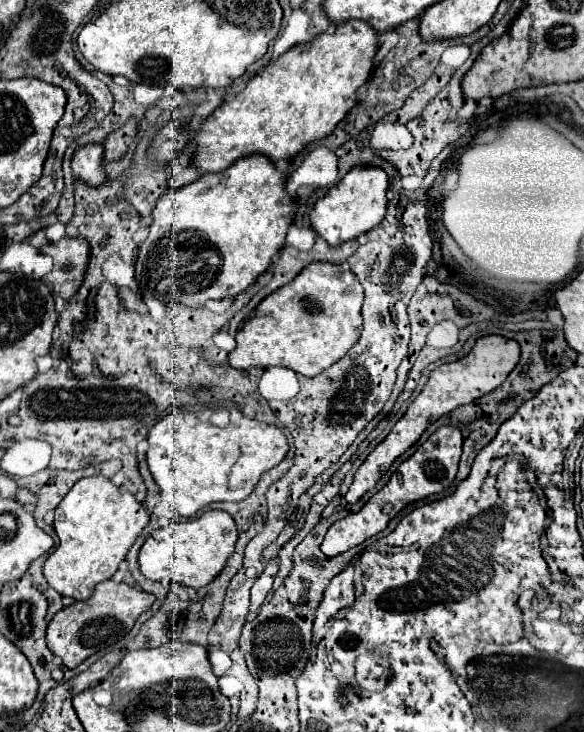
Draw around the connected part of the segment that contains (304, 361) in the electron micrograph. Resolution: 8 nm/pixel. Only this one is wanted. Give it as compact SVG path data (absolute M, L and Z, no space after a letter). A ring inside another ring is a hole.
M314 261L306 265L296 279L274 293L270 293L258 307L252 311L250 319L244 321L244 325L236 333L236 349L228 355L228 363L234 369L250 369L250 367L288 367L296 373L302 373L306 377L320 375L324 369L334 365L340 357L348 353L348 349L358 341L362 331L362 301L364 301L364 289L356 275L342 265L336 263L324 263Z

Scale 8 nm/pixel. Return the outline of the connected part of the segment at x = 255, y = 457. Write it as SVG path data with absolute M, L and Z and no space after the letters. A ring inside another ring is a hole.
M230 409L226 427L210 421L210 411L170 413L148 433L148 467L154 481L170 495L180 517L194 517L210 503L242 501L258 485L260 477L276 467L288 453L284 433L268 423L248 419L238 409Z

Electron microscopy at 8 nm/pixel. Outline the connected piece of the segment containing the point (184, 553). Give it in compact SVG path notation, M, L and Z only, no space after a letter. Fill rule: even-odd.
M206 511L188 523L170 523L154 531L138 555L140 571L150 581L176 581L180 585L202 589L214 581L234 551L238 529L226 511Z

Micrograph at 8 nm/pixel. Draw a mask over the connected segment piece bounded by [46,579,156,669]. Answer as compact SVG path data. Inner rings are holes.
M108 579L96 585L90 599L76 601L74 605L64 607L54 615L46 631L48 647L54 651L54 655L62 659L62 663L68 669L74 669L90 655L104 651L112 647L114 643L118 643L120 639L124 639L124 635L128 635L128 631L134 627L136 619L144 611L148 611L154 601L156 599L150 593L144 593L126 583L114 583L112 579Z

